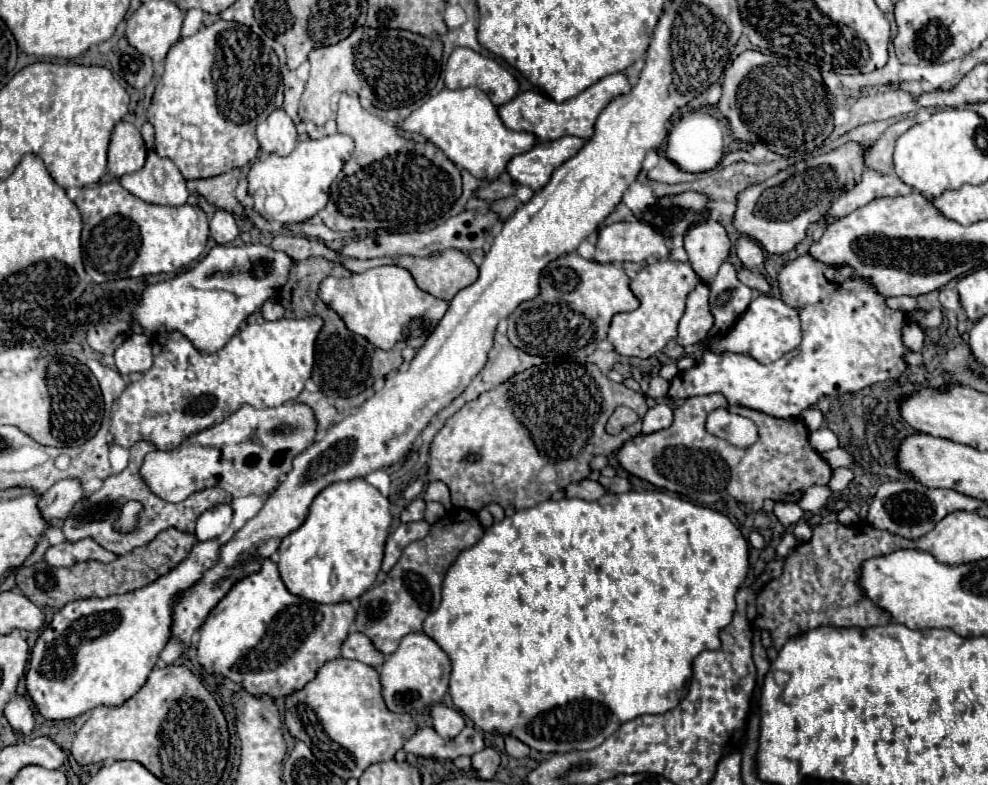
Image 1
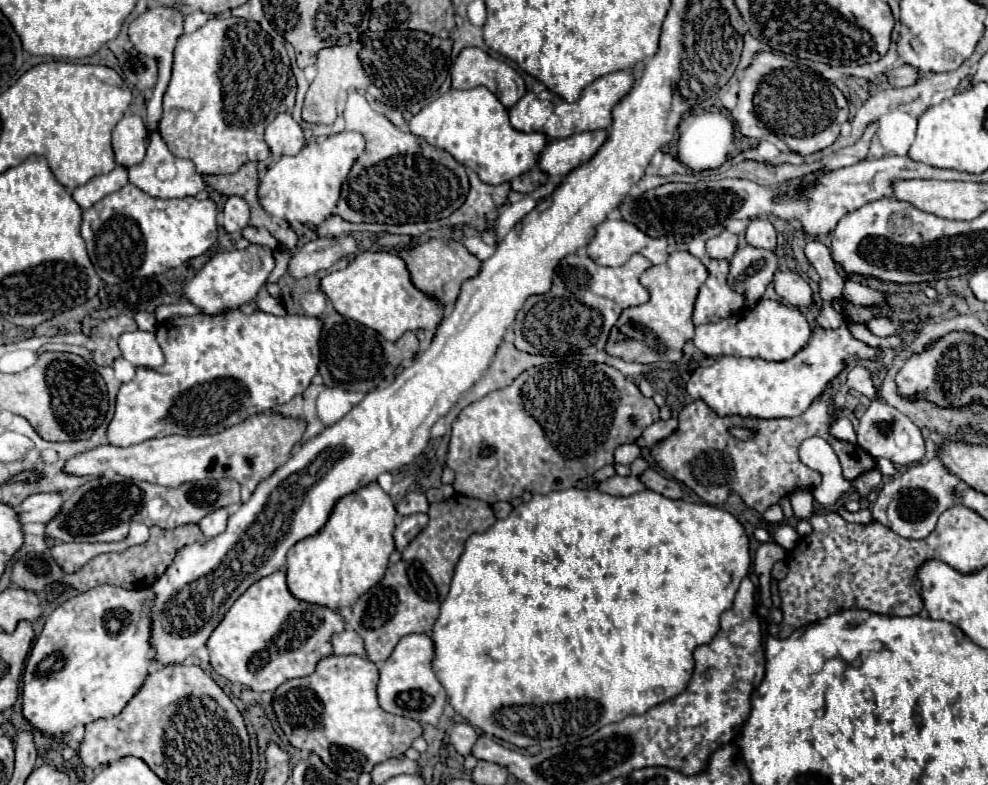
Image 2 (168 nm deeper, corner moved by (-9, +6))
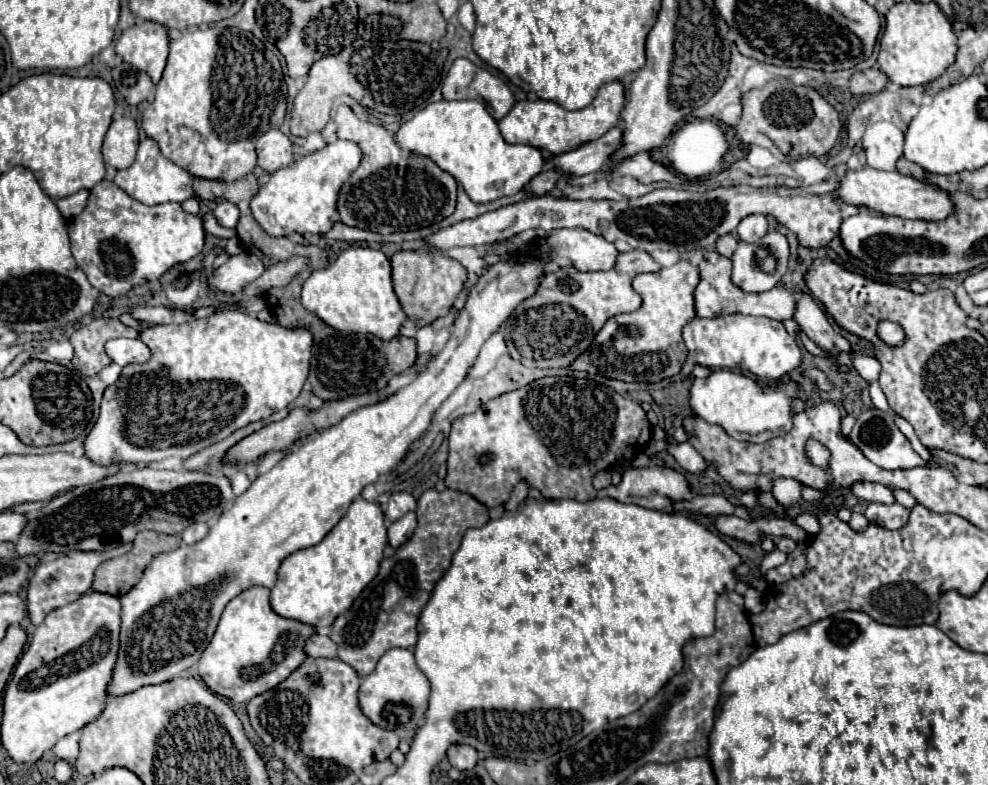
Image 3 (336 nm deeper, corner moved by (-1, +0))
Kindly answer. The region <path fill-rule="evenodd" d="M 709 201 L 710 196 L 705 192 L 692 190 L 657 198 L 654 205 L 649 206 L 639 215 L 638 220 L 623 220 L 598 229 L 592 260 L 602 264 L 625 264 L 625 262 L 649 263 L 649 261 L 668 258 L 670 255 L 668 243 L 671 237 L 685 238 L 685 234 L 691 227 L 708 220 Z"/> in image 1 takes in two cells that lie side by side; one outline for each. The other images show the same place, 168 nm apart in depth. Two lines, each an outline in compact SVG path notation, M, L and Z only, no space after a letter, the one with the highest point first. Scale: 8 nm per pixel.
M692 190L664 195L639 215L638 222L650 226L663 237L685 238L691 227L708 220L709 201L710 196L705 192Z
M623 220L619 223L604 225L598 229L592 260L595 261L595 263L602 264L625 264L625 262L649 263L649 261L662 260L668 258L670 255L670 249L668 249L669 242L670 238L657 234L657 231L652 230L650 226L638 222L638 220Z

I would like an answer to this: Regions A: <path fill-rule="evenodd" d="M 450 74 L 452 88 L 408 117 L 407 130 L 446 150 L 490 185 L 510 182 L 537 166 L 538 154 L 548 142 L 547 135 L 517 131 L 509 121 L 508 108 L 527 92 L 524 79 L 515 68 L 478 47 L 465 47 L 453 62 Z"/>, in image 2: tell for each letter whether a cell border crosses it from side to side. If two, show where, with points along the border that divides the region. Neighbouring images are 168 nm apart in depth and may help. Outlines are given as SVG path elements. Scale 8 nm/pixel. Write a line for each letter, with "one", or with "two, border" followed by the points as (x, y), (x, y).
A: two, border (452, 88), (463, 89), (483, 85), (507, 110)

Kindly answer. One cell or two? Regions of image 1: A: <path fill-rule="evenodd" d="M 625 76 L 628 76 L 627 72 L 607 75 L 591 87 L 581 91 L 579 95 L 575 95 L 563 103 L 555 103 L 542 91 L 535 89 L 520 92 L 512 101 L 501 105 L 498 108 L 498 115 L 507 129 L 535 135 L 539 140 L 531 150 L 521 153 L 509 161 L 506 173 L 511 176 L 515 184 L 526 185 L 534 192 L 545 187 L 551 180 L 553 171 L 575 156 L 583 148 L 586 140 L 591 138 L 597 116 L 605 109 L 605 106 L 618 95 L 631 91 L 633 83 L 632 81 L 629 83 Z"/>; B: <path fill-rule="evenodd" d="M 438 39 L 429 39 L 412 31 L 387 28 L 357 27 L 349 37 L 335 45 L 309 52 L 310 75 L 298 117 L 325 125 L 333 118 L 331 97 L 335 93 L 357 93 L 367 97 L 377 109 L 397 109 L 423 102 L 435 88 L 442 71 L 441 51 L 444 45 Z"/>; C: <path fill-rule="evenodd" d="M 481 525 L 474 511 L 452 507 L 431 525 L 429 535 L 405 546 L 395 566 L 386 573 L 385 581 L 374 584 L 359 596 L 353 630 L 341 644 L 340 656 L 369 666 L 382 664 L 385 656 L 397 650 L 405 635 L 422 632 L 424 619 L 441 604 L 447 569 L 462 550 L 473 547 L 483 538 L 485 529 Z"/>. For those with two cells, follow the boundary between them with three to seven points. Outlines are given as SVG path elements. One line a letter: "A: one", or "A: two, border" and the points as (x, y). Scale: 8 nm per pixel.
A: two, border (585, 140), (580, 136), (563, 135), (558, 138), (539, 141)
B: one
C: two, border (353, 630), (361, 632), (384, 656)

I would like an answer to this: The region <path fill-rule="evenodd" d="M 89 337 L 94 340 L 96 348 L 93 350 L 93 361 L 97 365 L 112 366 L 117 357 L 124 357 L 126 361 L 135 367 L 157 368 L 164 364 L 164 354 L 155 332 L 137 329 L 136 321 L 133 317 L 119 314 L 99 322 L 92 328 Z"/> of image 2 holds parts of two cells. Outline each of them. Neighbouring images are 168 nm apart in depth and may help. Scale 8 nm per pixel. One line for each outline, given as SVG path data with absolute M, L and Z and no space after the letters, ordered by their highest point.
M119 314L99 322L92 328L89 337L94 340L93 361L97 365L112 366L114 360L121 356L118 339L126 332L137 330L133 317Z
M134 330L126 332L118 339L121 357L135 367L157 368L164 364L164 354L155 332Z

